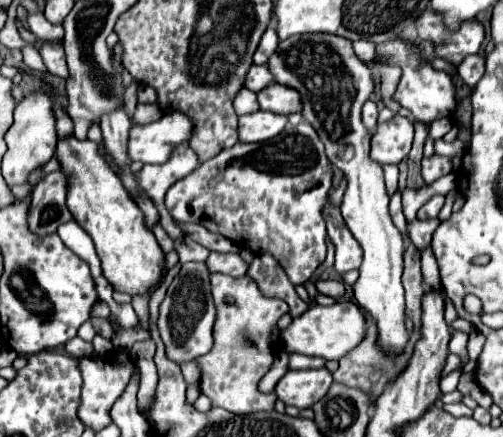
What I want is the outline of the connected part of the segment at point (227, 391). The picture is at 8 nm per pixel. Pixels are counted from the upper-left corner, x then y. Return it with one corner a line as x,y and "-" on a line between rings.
212,274
212,296
218,306
214,346
208,354
196,358
202,394
212,400
212,406
234,414
274,410
276,394
260,394
258,382
276,360
276,346
270,334
274,332
278,320
288,312
288,306
282,300
260,294
260,288
250,276
232,278
226,274

